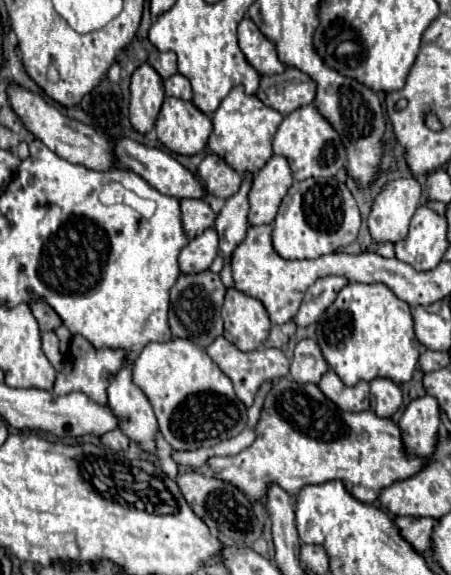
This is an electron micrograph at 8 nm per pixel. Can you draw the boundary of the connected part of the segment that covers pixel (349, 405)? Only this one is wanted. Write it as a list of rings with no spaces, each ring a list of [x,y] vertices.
[[[328,370],[318,388],[324,392],[328,400],[332,400],[336,406],[340,406],[346,412],[364,412],[368,410],[368,384],[358,382],[356,386],[346,386],[334,370]]]

